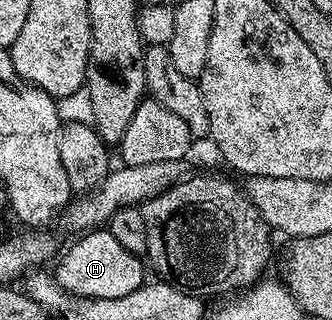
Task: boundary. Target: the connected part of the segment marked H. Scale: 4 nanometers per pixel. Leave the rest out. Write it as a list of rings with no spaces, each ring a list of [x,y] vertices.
[[[93,229],[77,239],[80,240],[61,257],[60,264],[54,270],[56,283],[62,285],[64,291],[87,299],[121,299],[146,282],[145,260],[128,249],[122,249],[107,229]]]

